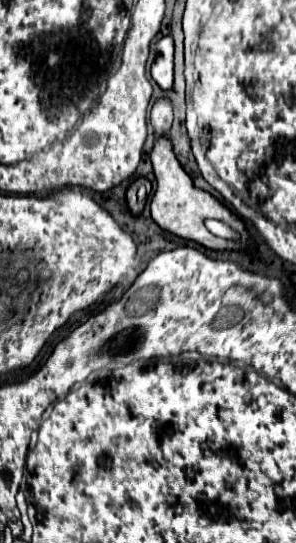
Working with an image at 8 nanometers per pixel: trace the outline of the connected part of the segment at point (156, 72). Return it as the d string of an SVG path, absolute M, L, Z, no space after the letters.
M159 38L155 44L155 52L157 54L151 66L151 76L161 86L161 90L169 90L173 86L173 38Z

